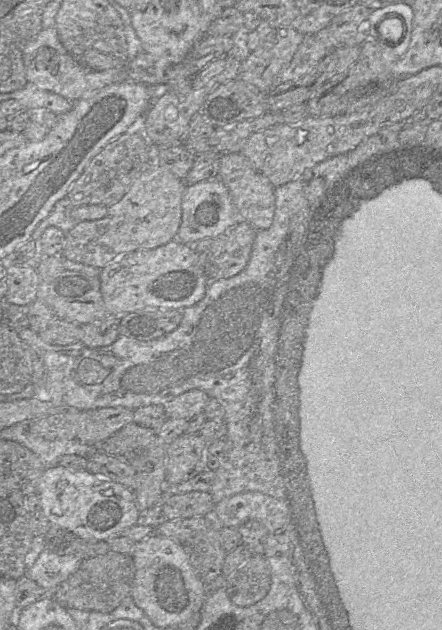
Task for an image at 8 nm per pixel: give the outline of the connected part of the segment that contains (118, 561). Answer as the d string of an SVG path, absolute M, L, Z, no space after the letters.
M109 552L83 560L79 567L52 593L51 598L65 609L99 611L108 613L131 595L135 565L130 554Z

